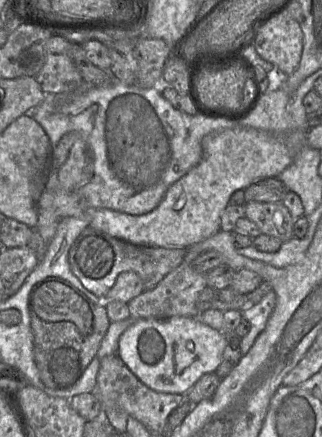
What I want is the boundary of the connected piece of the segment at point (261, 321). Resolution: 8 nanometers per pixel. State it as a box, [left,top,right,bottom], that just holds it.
[240,289,276,355]

